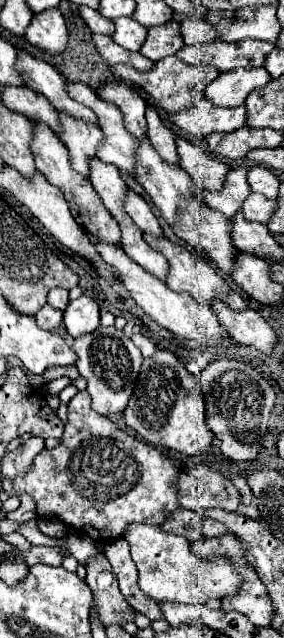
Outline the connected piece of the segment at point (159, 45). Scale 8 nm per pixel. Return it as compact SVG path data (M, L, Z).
M169 21L163 27L149 29L149 35L145 45L141 47L141 53L155 63L169 55L175 55L181 47L183 47L183 37L179 31L179 23Z

